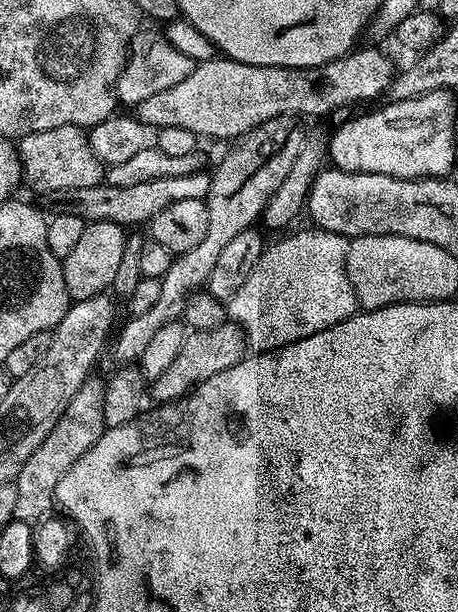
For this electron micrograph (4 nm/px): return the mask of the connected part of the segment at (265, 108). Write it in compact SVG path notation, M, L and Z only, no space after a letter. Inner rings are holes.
M355 48L344 58L331 58L323 61L320 66L312 68L292 68L291 66L260 66L248 65L240 61L232 61L225 56L210 61L197 63L188 79L180 81L175 87L166 88L148 96L135 107L134 116L144 124L162 129L164 127L184 128L197 137L230 138L236 140L254 130L269 119L280 115L303 116L311 114L318 118L328 114L340 106L350 106L353 102L366 102L369 98L381 99L396 75L396 67L378 50L361 50Z

